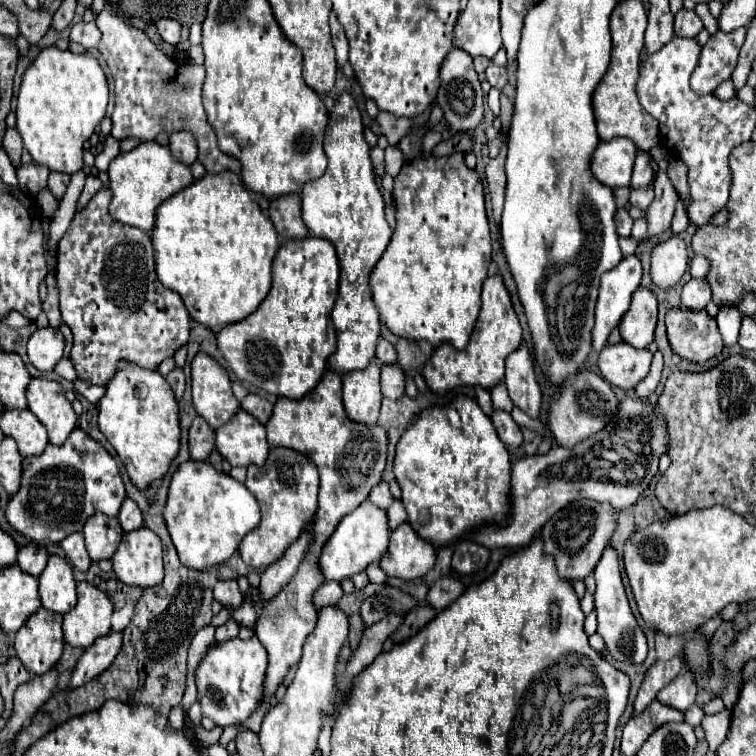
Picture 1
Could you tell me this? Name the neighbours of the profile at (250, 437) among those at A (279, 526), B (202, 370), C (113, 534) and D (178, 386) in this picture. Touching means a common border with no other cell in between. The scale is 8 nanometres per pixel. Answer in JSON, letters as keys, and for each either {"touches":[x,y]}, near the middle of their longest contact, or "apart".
{"A":{"touches":[265,461]},"B":{"touches":[228,420]},"C":"apart","D":"apart"}

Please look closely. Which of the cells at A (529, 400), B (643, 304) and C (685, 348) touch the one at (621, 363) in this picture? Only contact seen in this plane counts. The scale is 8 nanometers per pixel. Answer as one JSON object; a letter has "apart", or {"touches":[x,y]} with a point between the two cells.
{"A":"apart","B":{"touches":[633,345]},"C":"apart"}

